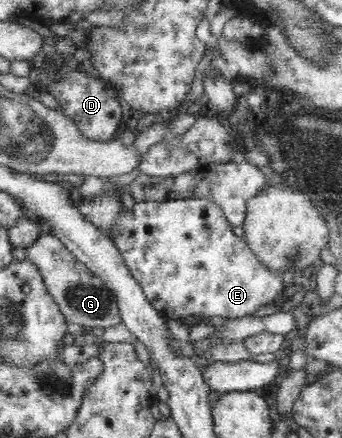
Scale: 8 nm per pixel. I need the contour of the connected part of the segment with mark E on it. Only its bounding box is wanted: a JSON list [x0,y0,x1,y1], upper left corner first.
[109,198,284,320]

